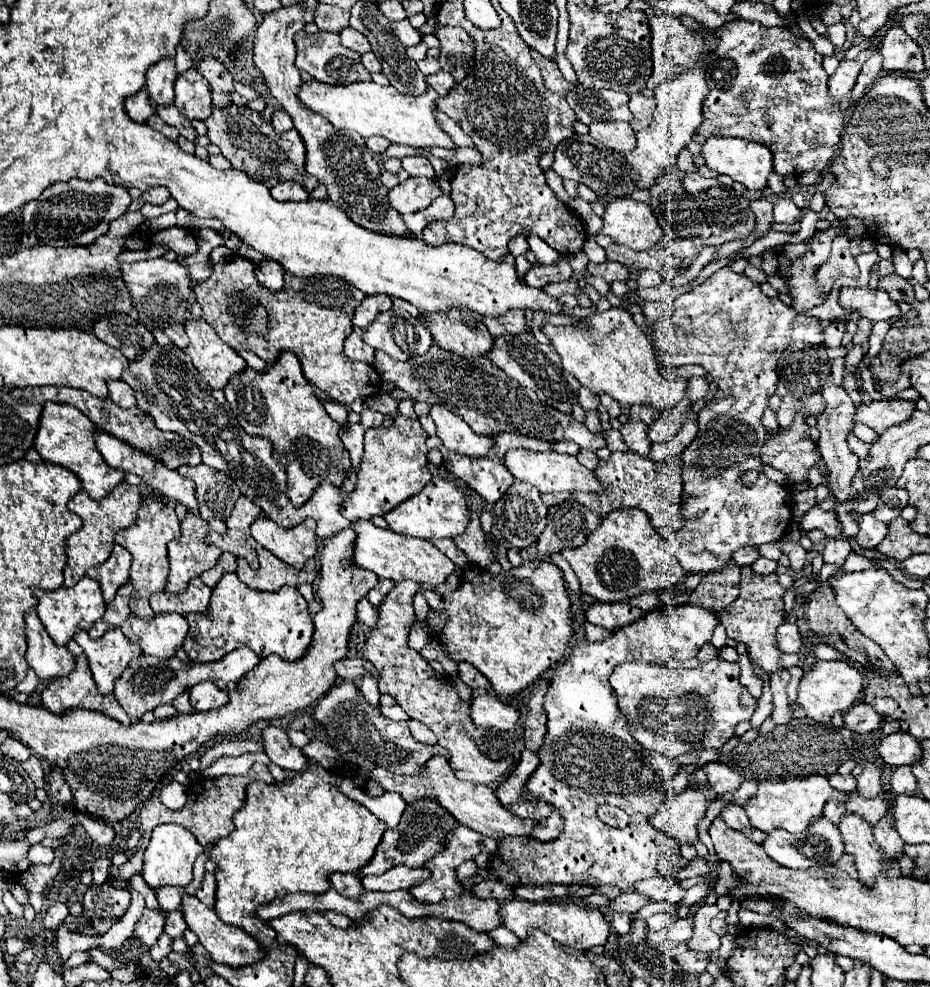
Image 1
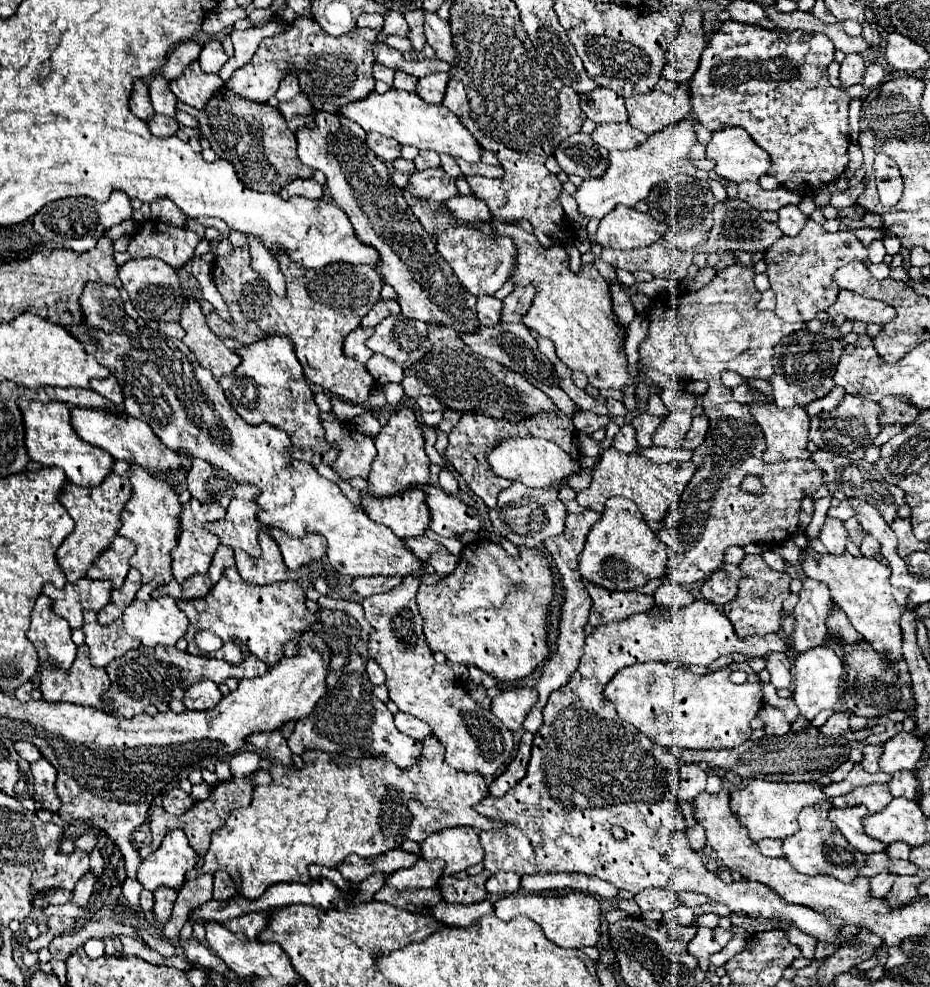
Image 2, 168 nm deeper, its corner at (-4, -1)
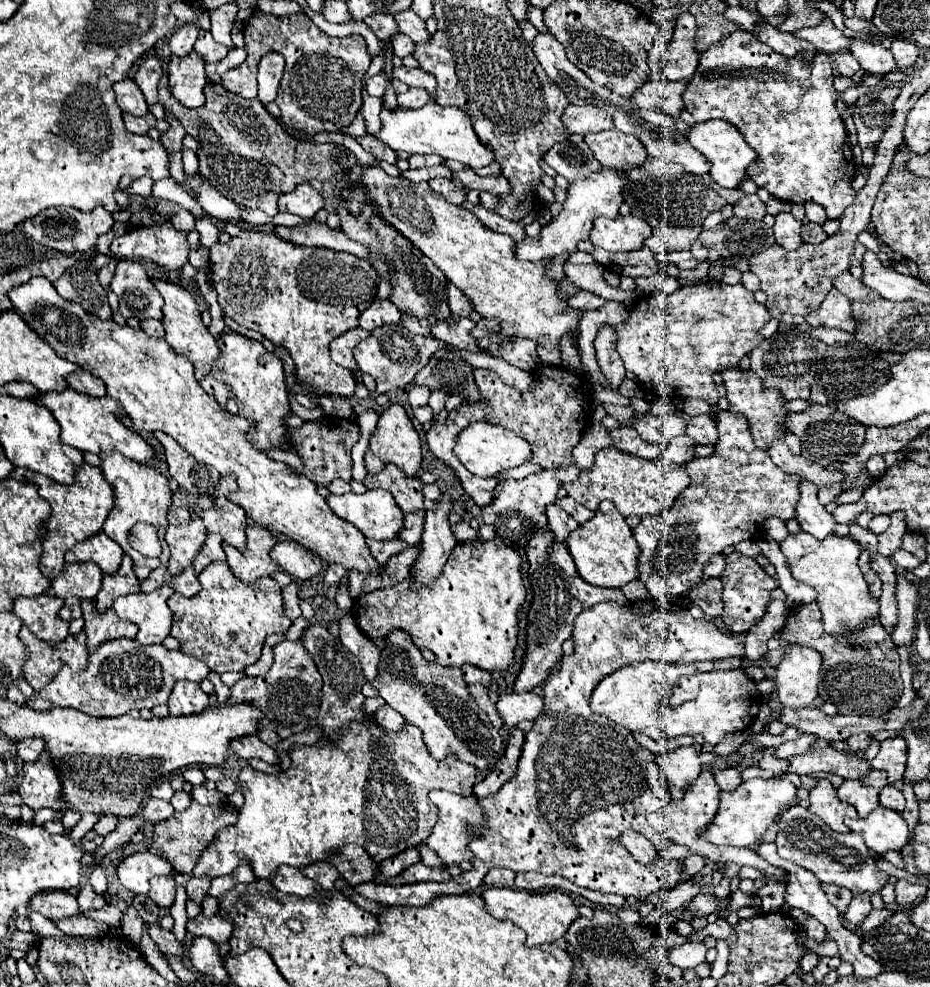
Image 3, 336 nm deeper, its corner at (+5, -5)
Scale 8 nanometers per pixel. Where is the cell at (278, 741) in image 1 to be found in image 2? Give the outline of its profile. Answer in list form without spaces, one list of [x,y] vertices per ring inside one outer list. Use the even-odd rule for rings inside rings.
[[[280,729],[272,733],[252,733],[246,741],[254,745],[256,751],[266,755],[268,759],[278,761],[280,765],[286,765],[286,767],[292,765],[292,751],[288,749],[286,737],[282,735]]]

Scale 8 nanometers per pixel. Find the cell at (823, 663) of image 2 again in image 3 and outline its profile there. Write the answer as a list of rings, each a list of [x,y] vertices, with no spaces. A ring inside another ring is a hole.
[[[801,645],[785,647],[785,657],[775,675],[777,699],[791,709],[811,707],[819,695],[817,687],[821,681],[821,671],[823,661],[815,649]]]

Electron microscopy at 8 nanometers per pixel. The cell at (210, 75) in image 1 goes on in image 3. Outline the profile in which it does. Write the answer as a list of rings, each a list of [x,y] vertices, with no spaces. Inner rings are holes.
[[[199,29],[199,39],[194,45],[194,50],[203,57],[205,63],[217,63],[221,61],[229,52],[229,49],[217,41],[213,41],[209,31]]]

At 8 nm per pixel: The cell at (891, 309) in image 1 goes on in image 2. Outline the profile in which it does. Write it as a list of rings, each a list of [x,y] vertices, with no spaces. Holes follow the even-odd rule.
[[[840,291],[836,303],[826,313],[832,319],[836,315],[844,315],[848,321],[878,323],[878,325],[884,325],[896,317],[896,309],[892,309],[890,305],[876,299],[860,297],[858,293],[852,291]]]

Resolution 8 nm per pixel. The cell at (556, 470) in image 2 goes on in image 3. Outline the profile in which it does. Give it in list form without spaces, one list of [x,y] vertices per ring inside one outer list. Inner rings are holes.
[[[483,421],[471,423],[467,429],[463,429],[457,437],[457,445],[453,451],[459,457],[459,461],[467,467],[467,471],[471,471],[477,477],[485,477],[485,479],[497,477],[505,469],[519,467],[519,465],[531,461],[531,457],[533,457],[531,445],[525,439],[521,439],[519,435],[515,435],[509,429],[503,429],[499,425],[489,425]]]

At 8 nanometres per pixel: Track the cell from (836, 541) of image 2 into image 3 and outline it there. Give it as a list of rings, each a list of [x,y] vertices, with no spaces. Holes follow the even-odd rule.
[[[803,481],[801,499],[799,499],[799,505],[797,505],[795,511],[797,511],[797,521],[799,521],[801,529],[811,533],[815,539],[823,541],[825,537],[835,533],[837,521],[817,501],[817,485],[813,485],[809,481]]]

